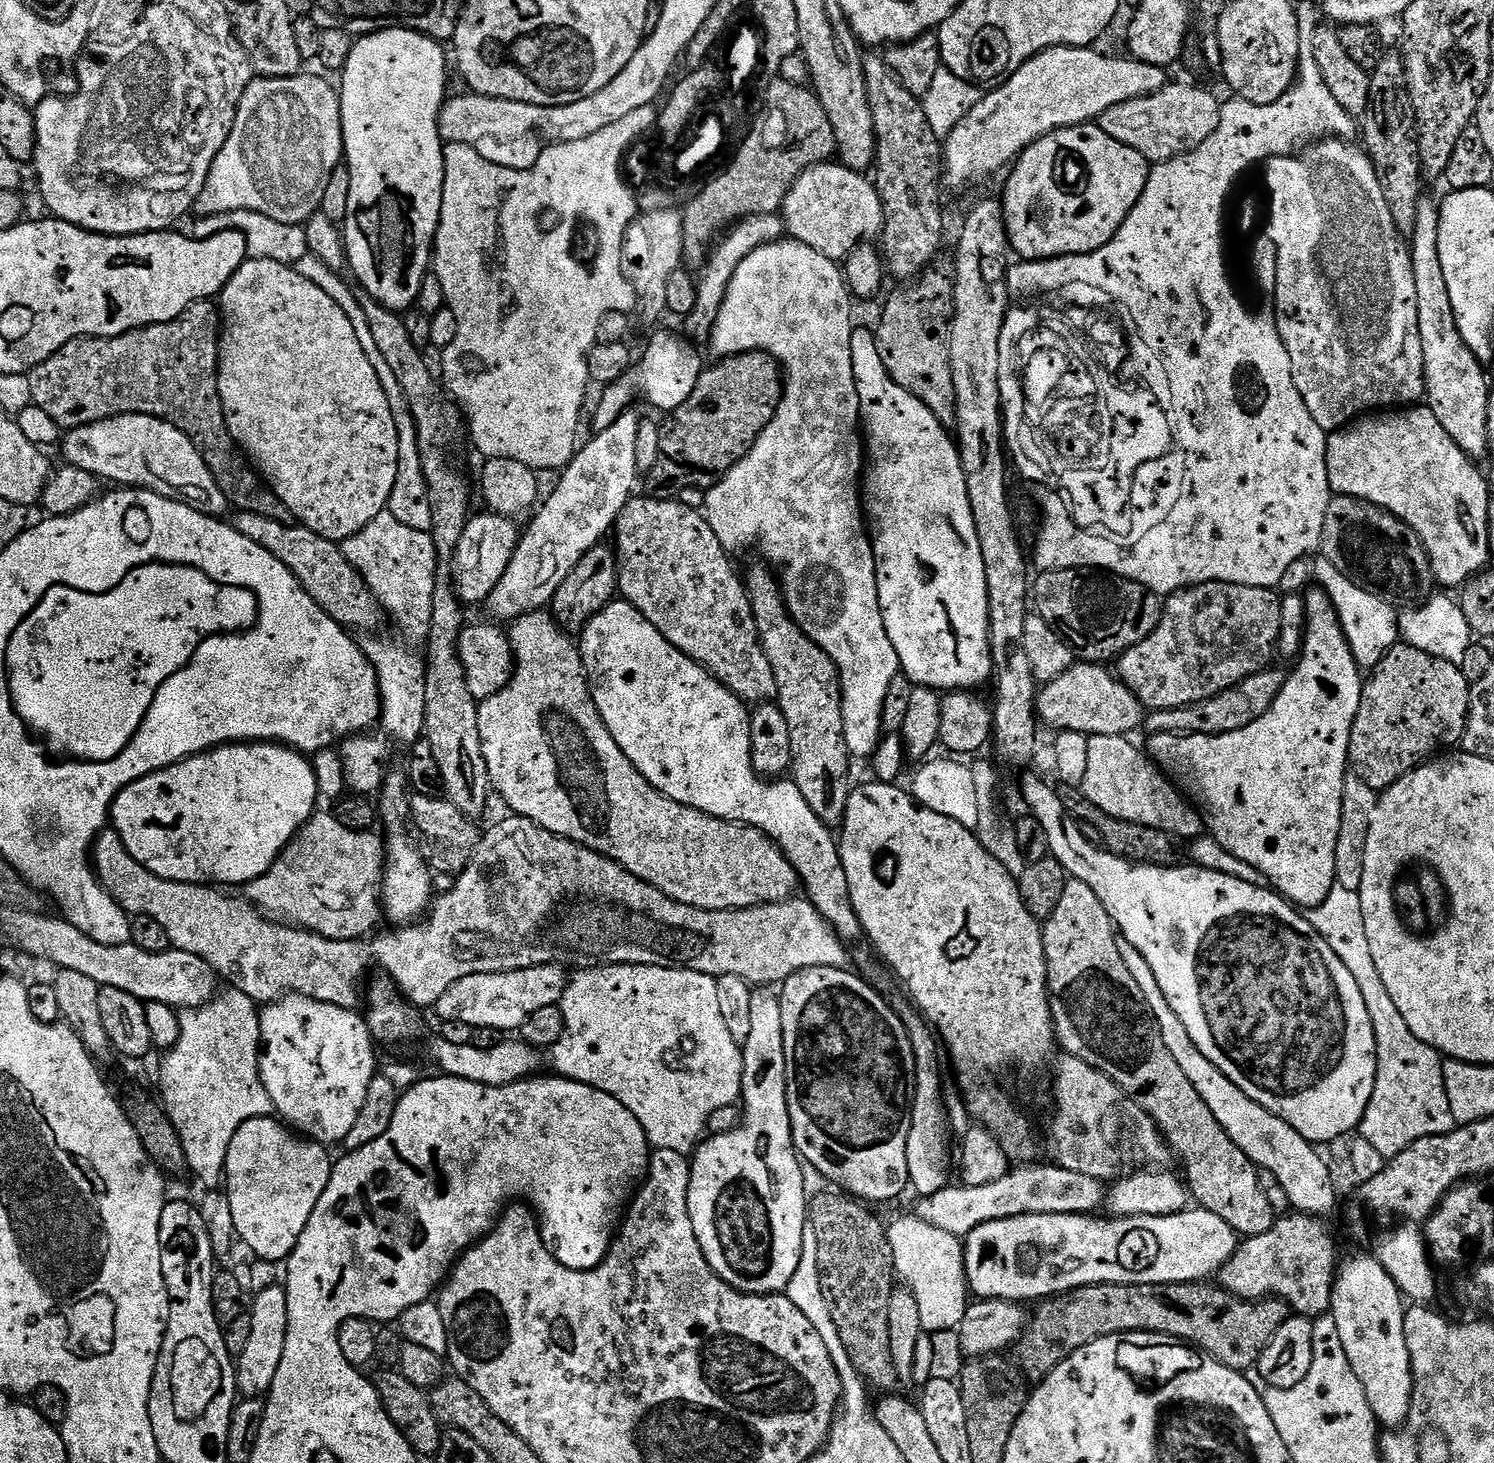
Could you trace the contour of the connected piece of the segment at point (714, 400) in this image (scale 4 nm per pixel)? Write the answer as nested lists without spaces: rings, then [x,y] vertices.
[[[743,352],[742,354],[738,354],[737,356],[725,356],[719,362],[716,362],[716,365],[713,368],[710,366],[705,367],[703,372],[700,375],[700,382],[697,388],[694,390],[692,397],[684,404],[680,405],[678,408],[677,415],[680,416],[688,416],[688,421],[685,422],[683,428],[676,428],[673,430],[672,435],[665,435],[661,439],[660,444],[660,458],[655,464],[655,467],[651,472],[647,473],[646,480],[648,480],[648,484],[651,488],[652,494],[656,499],[659,500],[668,500],[677,497],[677,495],[682,491],[686,490],[690,487],[699,488],[701,490],[707,490],[712,488],[713,485],[717,483],[720,479],[723,479],[725,473],[732,468],[732,465],[736,463],[737,459],[741,456],[747,454],[749,447],[753,442],[760,437],[760,432],[762,431],[767,424],[772,421],[774,414],[776,413],[776,407],[778,406],[778,402],[780,401],[780,393],[782,391],[782,373],[780,370],[779,364],[776,363],[775,360],[772,359],[771,356],[765,356],[762,352]]]

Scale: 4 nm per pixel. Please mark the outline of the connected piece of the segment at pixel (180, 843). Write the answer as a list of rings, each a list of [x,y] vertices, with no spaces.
[[[237,742],[187,756],[126,786],[112,804],[110,824],[133,858],[158,878],[183,884],[243,886],[270,870],[280,851],[317,811],[319,794],[311,759],[305,753],[275,742]]]

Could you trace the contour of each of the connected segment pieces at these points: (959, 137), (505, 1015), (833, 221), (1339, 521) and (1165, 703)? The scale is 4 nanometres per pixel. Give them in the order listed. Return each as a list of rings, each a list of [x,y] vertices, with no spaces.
[[[1095,47],[1048,48],[1039,52],[1033,60],[1027,60],[1014,75],[989,94],[981,95],[978,106],[954,126],[954,130],[942,144],[942,184],[945,189],[964,188],[971,180],[980,180],[999,168],[1007,169],[1030,145],[1059,128],[1073,128],[1076,124],[1099,121],[1102,113],[1110,106],[1133,101],[1160,92],[1168,83],[1167,69],[1152,66],[1131,56],[1103,56]]]
[[[543,964],[498,974],[470,974],[470,978],[462,978],[450,985],[446,994],[438,998],[434,1012],[440,1015],[441,1021],[466,1022],[472,1029],[496,1027],[519,1030],[538,1010],[559,1005],[568,982],[569,977],[559,964]]]
[[[839,162],[816,164],[805,170],[786,194],[782,219],[791,239],[837,262],[843,261],[861,242],[868,242],[871,236],[879,237],[884,231],[884,207],[875,183]]]
[[[1333,495],[1329,499],[1318,548],[1319,551],[1324,551],[1325,558],[1329,560],[1328,564],[1339,570],[1350,582],[1393,606],[1415,605],[1425,595],[1423,592],[1434,584],[1432,567],[1416,533],[1399,518],[1389,514],[1385,508],[1379,508],[1353,496]]]
[[[1215,580],[1214,582],[1197,584],[1191,588],[1180,588],[1176,592],[1171,593],[1165,600],[1168,601],[1165,602],[1164,609],[1158,612],[1156,627],[1152,629],[1151,634],[1142,642],[1135,644],[1133,648],[1127,648],[1118,658],[1118,665],[1120,664],[1118,678],[1139,698],[1145,709],[1155,710],[1157,708],[1190,706],[1194,702],[1202,702],[1206,698],[1214,698],[1214,694],[1222,694],[1222,690],[1230,690],[1234,685],[1241,684],[1248,676],[1253,676],[1256,672],[1269,667],[1271,660],[1268,659],[1272,656],[1272,650],[1274,652],[1277,649],[1279,636],[1280,600],[1273,589],[1259,588],[1258,586],[1242,586],[1234,582],[1218,582]]]

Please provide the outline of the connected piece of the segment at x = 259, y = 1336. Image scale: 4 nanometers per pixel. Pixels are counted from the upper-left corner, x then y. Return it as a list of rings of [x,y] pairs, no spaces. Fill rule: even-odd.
[[[275,1286],[268,1290],[262,1290],[261,1292],[255,1293],[254,1299],[250,1304],[250,1315],[252,1321],[250,1322],[250,1338],[246,1342],[246,1350],[242,1350],[242,1354],[235,1361],[236,1366],[236,1386],[239,1395],[244,1398],[264,1398],[267,1397],[268,1391],[272,1389],[272,1383],[274,1382],[274,1374],[278,1374],[278,1365],[282,1363],[282,1350],[286,1350],[286,1326],[288,1325],[288,1302],[287,1302],[287,1291],[283,1287]]]

